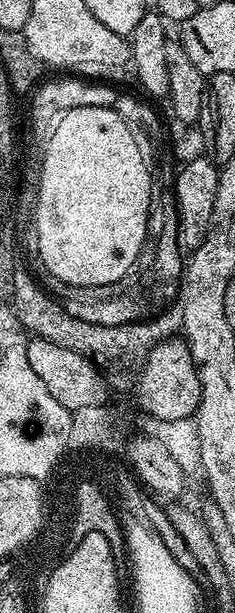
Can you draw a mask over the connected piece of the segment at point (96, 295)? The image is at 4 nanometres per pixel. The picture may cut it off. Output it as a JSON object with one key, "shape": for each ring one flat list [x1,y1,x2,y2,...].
{"shape":[[157,183,157,187,151,187,151,205,149,206,149,216,147,217,147,233,145,234,145,244,137,258,137,266,129,274,119,281,108,283,107,285,83,285,80,291,69,291,69,298,60,299,63,310,71,317,79,317,79,321,87,321,91,325,103,325,111,327,115,325,127,325,128,323,139,323,156,317,166,310,169,302,171,304,178,298,178,291,181,288,181,277,183,274,183,253,179,249,179,221,177,220,177,193,169,191,174,188,171,184]]}

